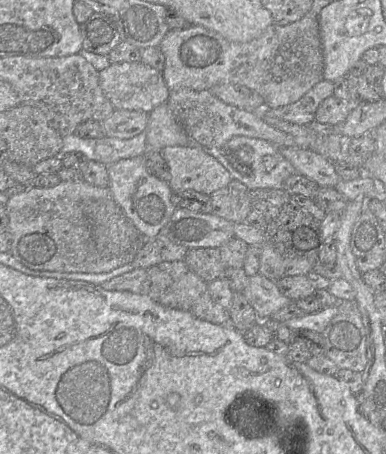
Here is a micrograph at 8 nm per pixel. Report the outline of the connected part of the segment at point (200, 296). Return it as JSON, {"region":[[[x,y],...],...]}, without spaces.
{"region":[[[184,260],[161,261],[148,268],[134,268],[100,286],[109,291],[128,291],[144,295],[161,306],[189,312],[196,318],[213,324],[229,325],[229,310],[213,301],[208,291],[208,283],[191,271]]]}

